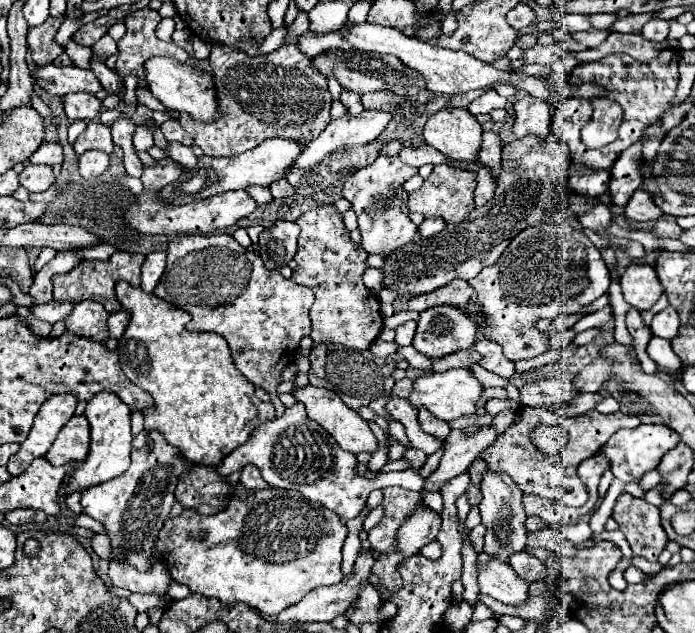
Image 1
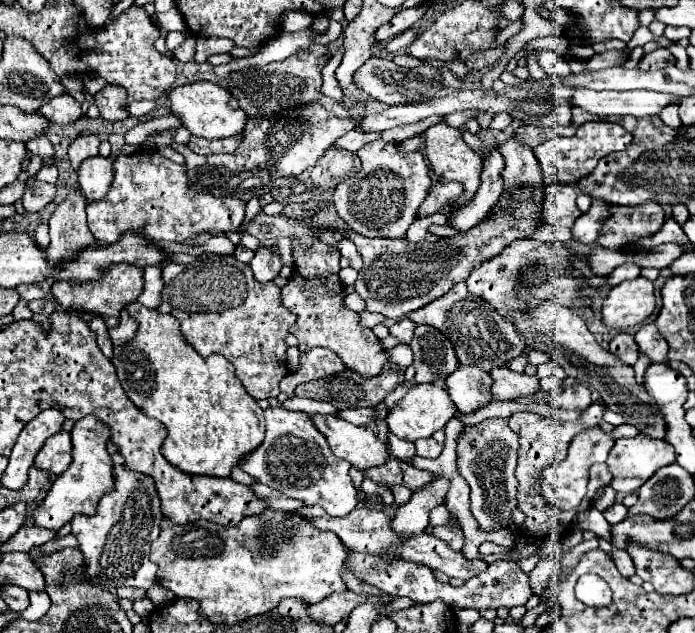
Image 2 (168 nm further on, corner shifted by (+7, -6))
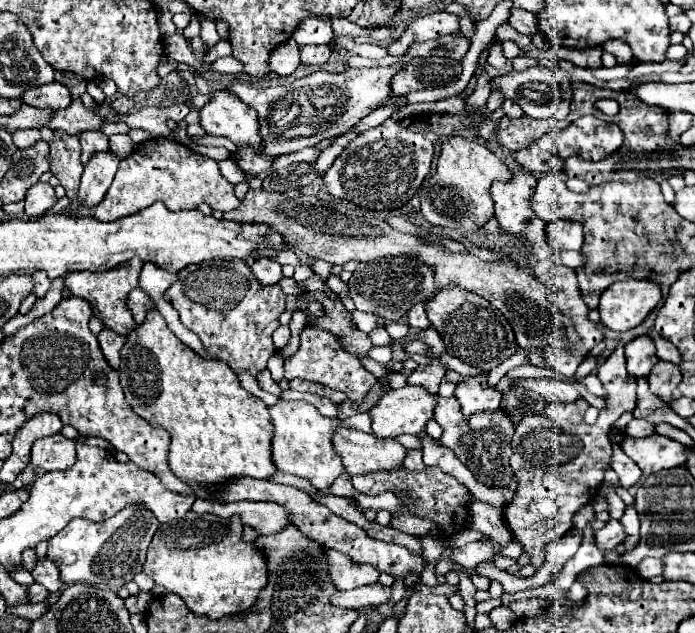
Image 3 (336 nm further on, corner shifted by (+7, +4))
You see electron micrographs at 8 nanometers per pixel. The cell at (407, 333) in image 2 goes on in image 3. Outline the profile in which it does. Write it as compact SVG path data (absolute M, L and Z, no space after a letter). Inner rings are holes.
M420 302L420 304L414 304L408 312L408 322L410 326L414 328L428 328L430 322L428 322L428 316L426 316L426 302Z

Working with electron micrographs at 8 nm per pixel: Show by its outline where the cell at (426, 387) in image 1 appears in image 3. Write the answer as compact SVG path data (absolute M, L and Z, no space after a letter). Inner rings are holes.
M404 386L398 390L388 390L370 410L372 434L382 438L396 438L400 434L420 434L426 428L426 422L432 418L436 406L436 396L428 394L420 386Z

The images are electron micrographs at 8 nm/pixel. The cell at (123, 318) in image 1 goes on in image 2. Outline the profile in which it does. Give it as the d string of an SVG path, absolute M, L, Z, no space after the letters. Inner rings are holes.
M122 310L122 314L120 314L120 324L118 324L116 328L110 328L110 330L108 330L108 332L110 332L110 338L112 338L112 344L114 344L114 346L120 346L120 344L132 340L134 334L136 334L136 326L138 326L138 324L128 316L128 312Z

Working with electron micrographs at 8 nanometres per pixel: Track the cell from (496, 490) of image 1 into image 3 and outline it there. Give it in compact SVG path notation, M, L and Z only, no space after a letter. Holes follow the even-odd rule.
M438 394L434 420L444 428L444 436L440 438L440 442L446 448L450 448L460 458L460 462L464 462L474 472L474 476L482 484L486 484L486 486L508 486L510 484L510 480L512 480L510 440L514 434L514 424L508 420L504 410L480 412L480 414L474 414L466 422L462 412L460 412L458 400L456 398L444 398Z

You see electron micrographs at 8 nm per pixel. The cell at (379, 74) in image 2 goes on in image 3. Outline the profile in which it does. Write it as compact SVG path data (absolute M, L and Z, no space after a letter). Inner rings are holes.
M418 58L404 70L400 70L392 82L390 88L394 96L408 94L414 90L426 90L426 88L440 88L456 82L462 74L462 64L450 58Z

